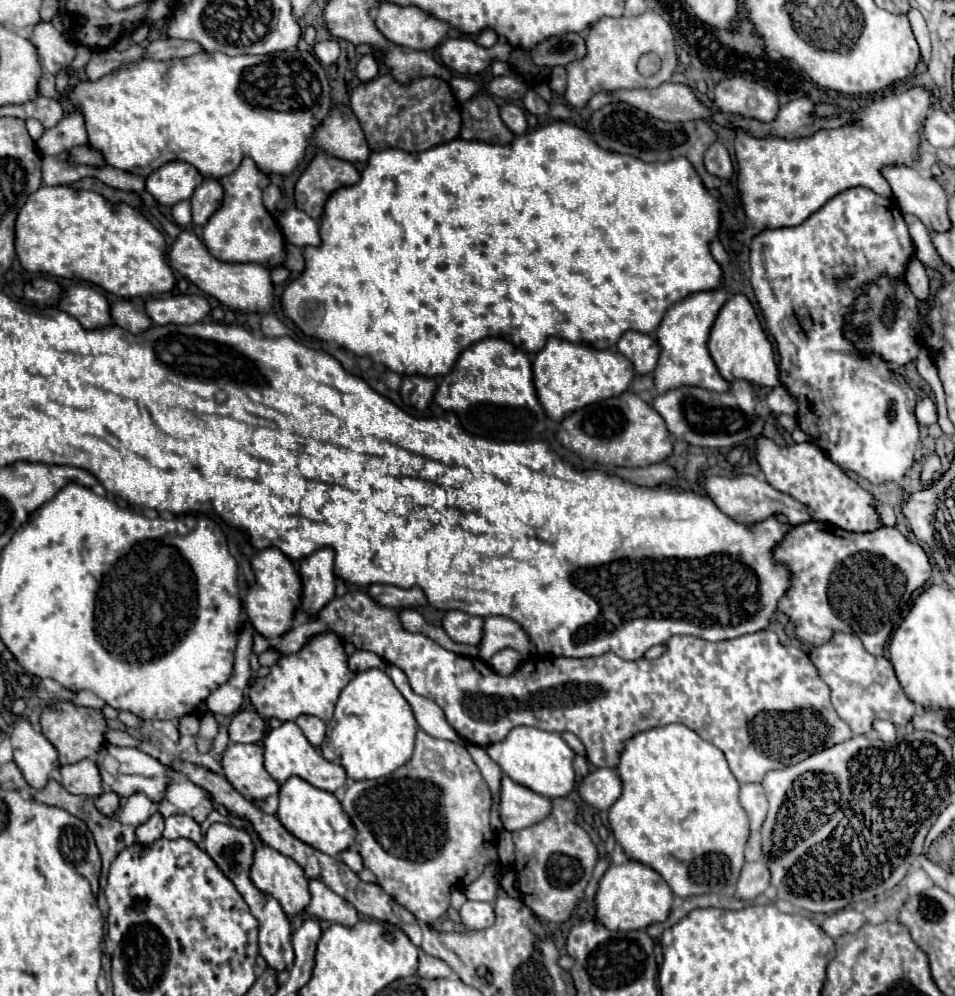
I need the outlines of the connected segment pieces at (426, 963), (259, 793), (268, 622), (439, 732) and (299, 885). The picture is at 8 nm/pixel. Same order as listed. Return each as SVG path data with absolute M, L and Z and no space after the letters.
M419 953L419 977L423 979L437 979L437 977L449 977L453 971L447 963L443 963L437 957L431 957L427 953Z
M231 743L223 753L227 781L251 801L261 801L279 793L279 783L263 767L263 749L257 743Z
M269 547L259 551L253 559L251 559L251 567L255 573L255 585L247 589L245 595L245 607L247 607L247 615L253 623L253 627L267 639L277 639L283 637L295 623L295 603L299 603L299 587L301 587L301 579L297 569L293 567L291 559L287 559L287 555L283 555L277 547Z
M387 665L385 673L391 677L391 681L395 683L395 687L401 691L401 695L409 701L411 709L413 709L413 715L417 719L417 725L429 733L431 737L435 739L447 739L447 741L453 741L453 743L465 743L459 733L447 723L445 719L445 713L443 709L433 701L433 699L427 699L427 697L421 697L417 695L409 681L407 681L407 675L395 667L395 665Z
M263 845L263 847L257 847L255 849L255 861L253 861L253 867L251 867L251 881L267 895L273 895L283 911L293 917L293 915L299 915L305 911L305 907L309 905L311 901L311 893L309 893L309 879L305 875L305 871L299 867L299 863L295 863L291 857L285 857L281 855L279 851Z

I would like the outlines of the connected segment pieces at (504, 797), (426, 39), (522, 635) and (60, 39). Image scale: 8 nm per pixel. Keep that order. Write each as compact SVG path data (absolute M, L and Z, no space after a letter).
M507 775L501 779L501 821L509 831L531 827L551 813L551 799L533 793L531 789L511 781Z
M381 1L377 9L377 29L395 45L409 49L433 49L447 33L447 23L417 5L395 5Z
M487 617L483 627L483 639L479 645L479 655L487 661L495 651L507 647L519 651L523 659L539 655L539 651L531 647L531 639L527 639L527 633L523 631L523 627L519 627L519 623L511 623L511 619L503 617Z
M41 21L39 25L35 25L31 43L35 45L35 49L39 53L43 71L49 71L53 75L59 69L67 67L75 57L75 51L67 51L67 33L55 29L53 23Z

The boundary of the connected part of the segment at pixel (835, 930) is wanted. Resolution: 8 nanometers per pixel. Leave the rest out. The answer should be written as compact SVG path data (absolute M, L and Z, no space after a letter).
M843 909L843 911L837 911L837 913L829 915L821 927L823 927L823 931L825 931L829 937L837 939L837 937L841 937L841 935L845 935L845 933L855 933L855 931L859 931L859 927L861 927L865 921L867 921L867 919L865 919L865 915L863 915L861 911Z

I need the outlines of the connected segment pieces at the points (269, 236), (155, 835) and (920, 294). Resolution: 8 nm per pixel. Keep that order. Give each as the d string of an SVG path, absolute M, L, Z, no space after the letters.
M243 157L241 165L233 173L219 177L219 183L225 191L223 203L203 227L203 243L207 245L211 255L229 263L251 261L269 269L281 265L285 261L285 239L275 219L261 203L261 189L269 185L269 175L259 171L251 157Z
M155 813L147 823L139 825L135 835L137 835L137 843L139 845L151 845L155 843L163 833L163 817L159 813Z
M913 257L907 265L907 271L905 271L905 279L911 287L911 291L915 293L915 297L919 301L925 301L929 299L929 277L925 273L925 267L921 265L921 261L917 257Z

